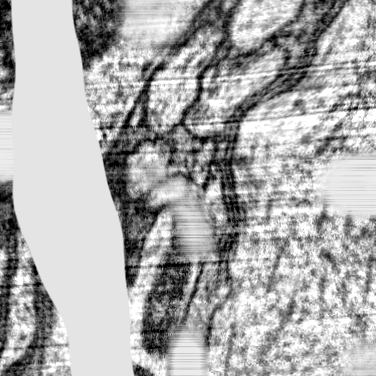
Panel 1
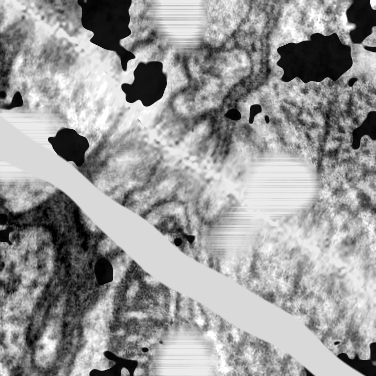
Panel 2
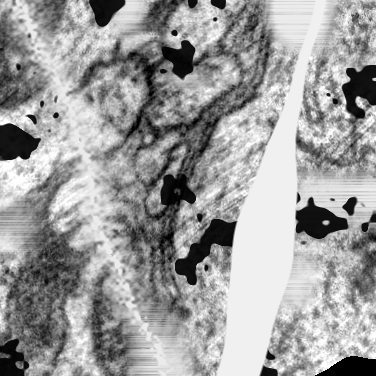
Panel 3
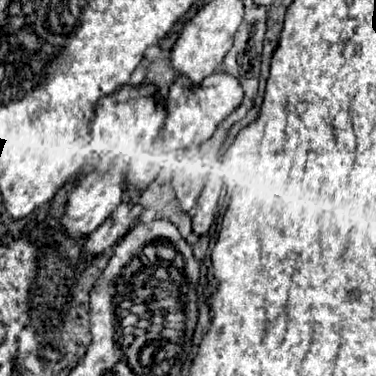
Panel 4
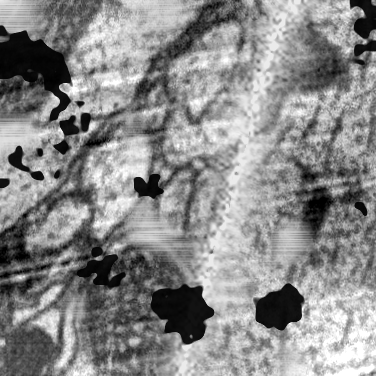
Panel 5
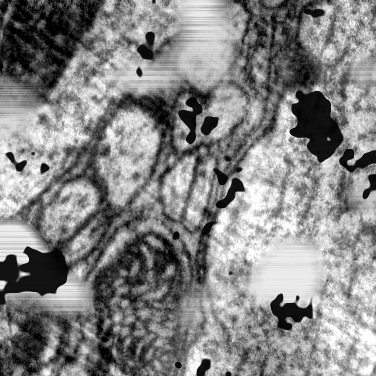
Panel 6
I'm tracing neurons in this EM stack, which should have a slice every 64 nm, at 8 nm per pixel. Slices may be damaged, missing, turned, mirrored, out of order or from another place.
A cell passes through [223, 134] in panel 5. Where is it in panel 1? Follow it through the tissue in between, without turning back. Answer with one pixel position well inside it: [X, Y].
[224, 87]

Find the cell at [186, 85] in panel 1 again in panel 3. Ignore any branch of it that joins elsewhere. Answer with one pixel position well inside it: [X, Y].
[108, 105]

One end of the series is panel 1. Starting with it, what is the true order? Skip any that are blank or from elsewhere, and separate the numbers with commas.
1, 2, 3, 4, 6, 5

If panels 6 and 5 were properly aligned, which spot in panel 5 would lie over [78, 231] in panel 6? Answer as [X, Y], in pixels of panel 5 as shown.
[74, 242]

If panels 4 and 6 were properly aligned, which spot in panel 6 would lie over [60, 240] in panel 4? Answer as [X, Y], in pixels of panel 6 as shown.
[50, 237]

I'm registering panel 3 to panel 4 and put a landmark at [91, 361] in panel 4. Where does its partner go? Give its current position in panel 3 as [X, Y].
[66, 368]

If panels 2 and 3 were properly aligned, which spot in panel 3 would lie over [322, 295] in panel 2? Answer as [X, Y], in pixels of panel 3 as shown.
[326, 295]

